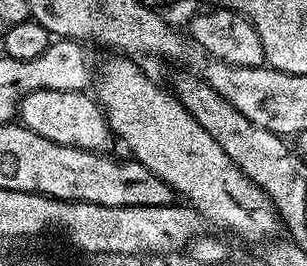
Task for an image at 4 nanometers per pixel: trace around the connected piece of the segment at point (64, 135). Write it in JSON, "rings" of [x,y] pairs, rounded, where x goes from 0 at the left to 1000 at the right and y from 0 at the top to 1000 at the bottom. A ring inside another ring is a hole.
{"rings":[[[130,335],[72,361],[55,444],[104,500],[212,553],[257,553],[277,568],[355,571],[365,496],[329,398],[280,342],[199,342]]]}

